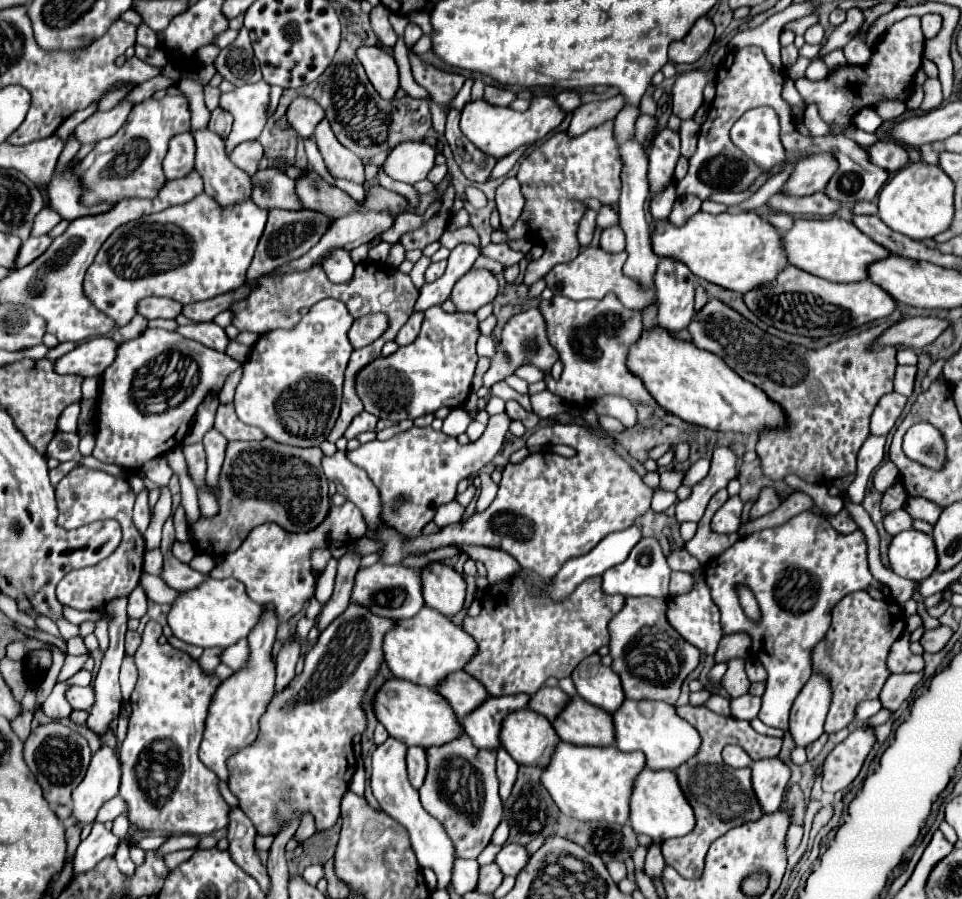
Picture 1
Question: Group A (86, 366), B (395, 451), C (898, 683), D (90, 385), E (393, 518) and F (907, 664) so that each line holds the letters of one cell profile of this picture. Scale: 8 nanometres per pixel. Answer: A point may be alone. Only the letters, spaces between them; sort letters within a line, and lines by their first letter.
A
B E
C
D
F

